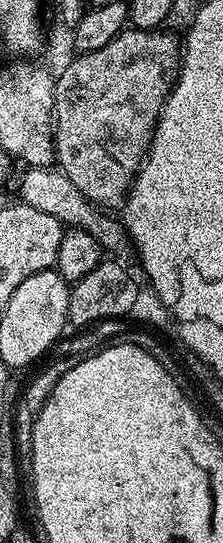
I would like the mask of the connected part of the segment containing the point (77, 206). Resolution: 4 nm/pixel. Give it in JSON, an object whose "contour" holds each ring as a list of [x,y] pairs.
{"contour":[[[27,167],[24,175],[19,179],[18,198],[24,203],[28,203],[33,209],[41,209],[41,213],[49,213],[57,217],[60,223],[67,227],[80,227],[87,233],[93,233],[93,237],[103,248],[104,252],[128,250],[129,236],[118,218],[110,219],[98,206],[92,205],[88,199],[65,177],[65,173],[49,167]]]}

